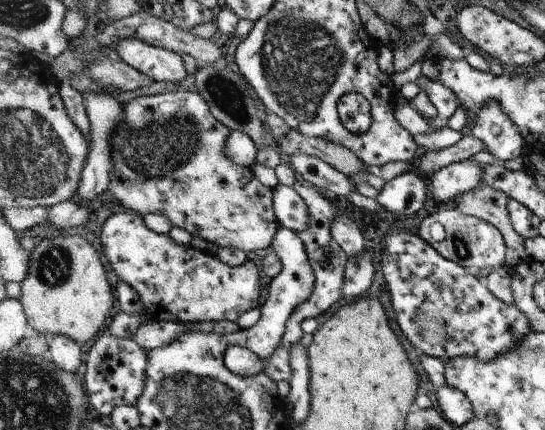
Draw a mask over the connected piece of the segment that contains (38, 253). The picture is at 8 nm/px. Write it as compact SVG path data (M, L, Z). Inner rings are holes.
M68 233L54 239L47 237L33 251L29 276L21 286L20 301L30 325L44 335L67 335L82 347L100 335L115 307L116 291L101 255L83 233Z

